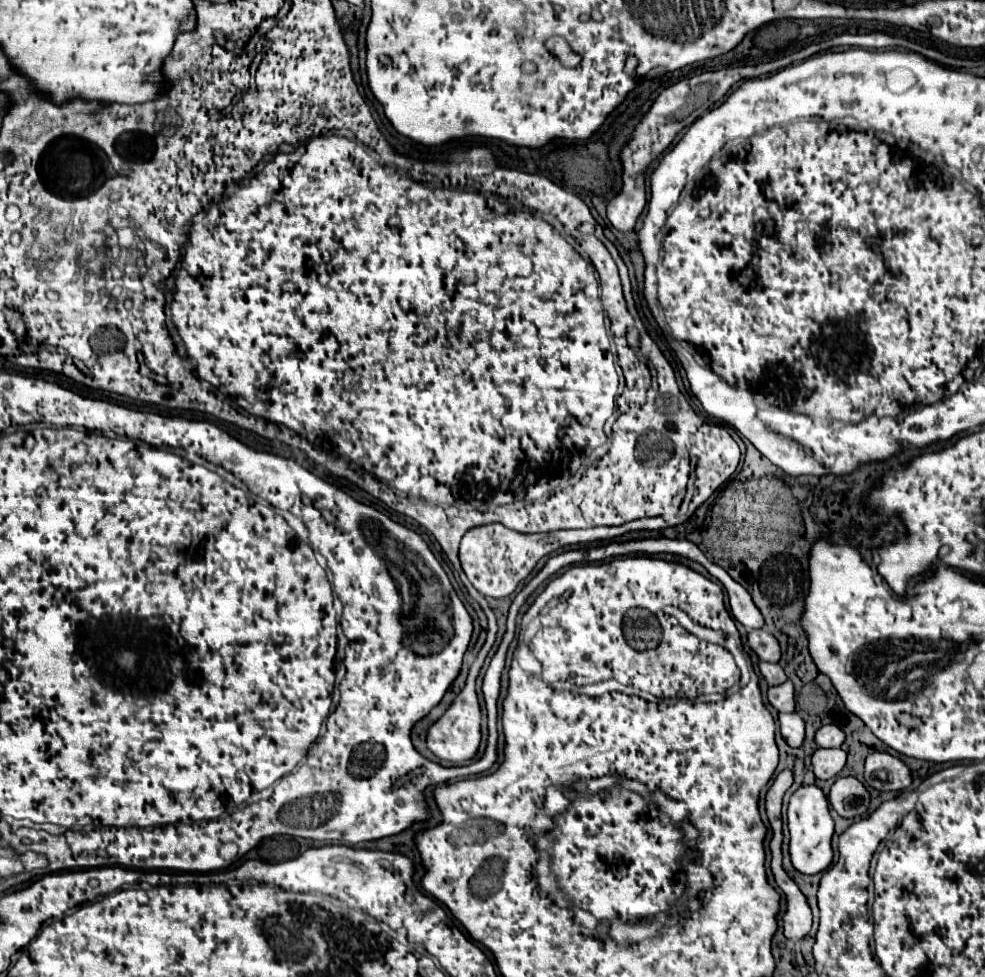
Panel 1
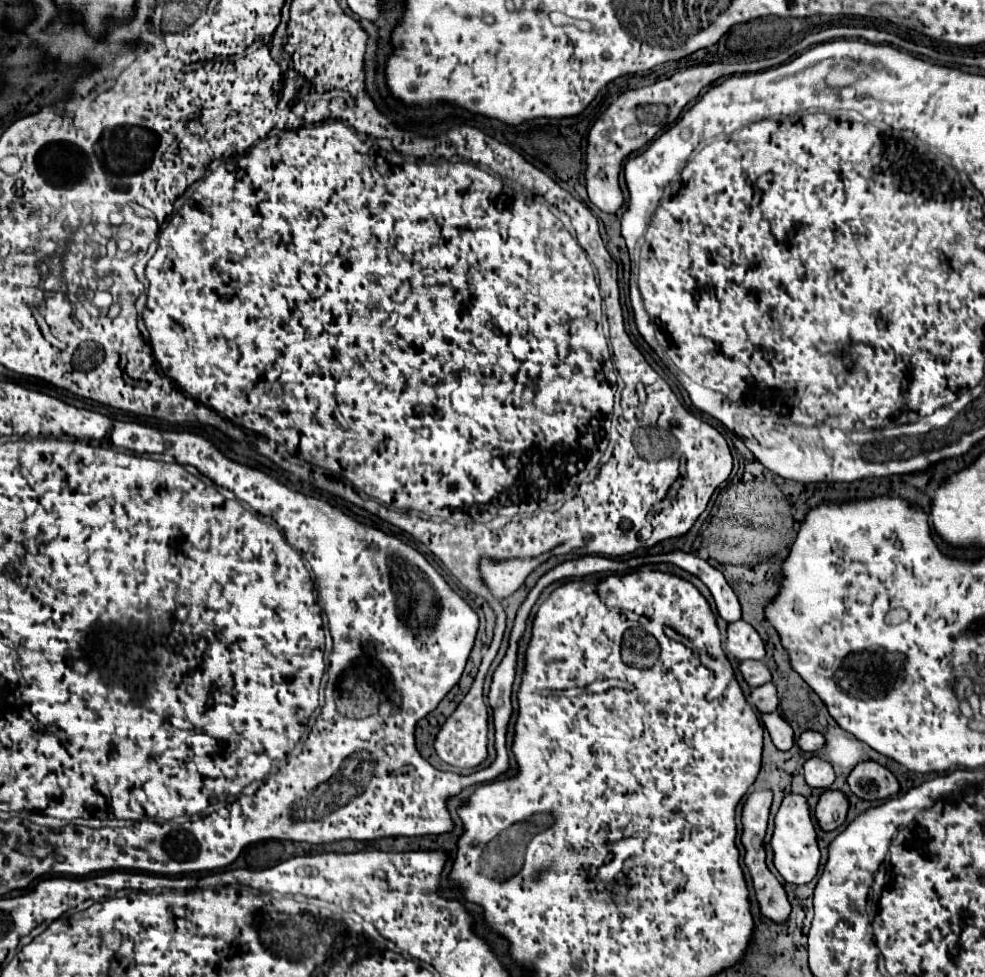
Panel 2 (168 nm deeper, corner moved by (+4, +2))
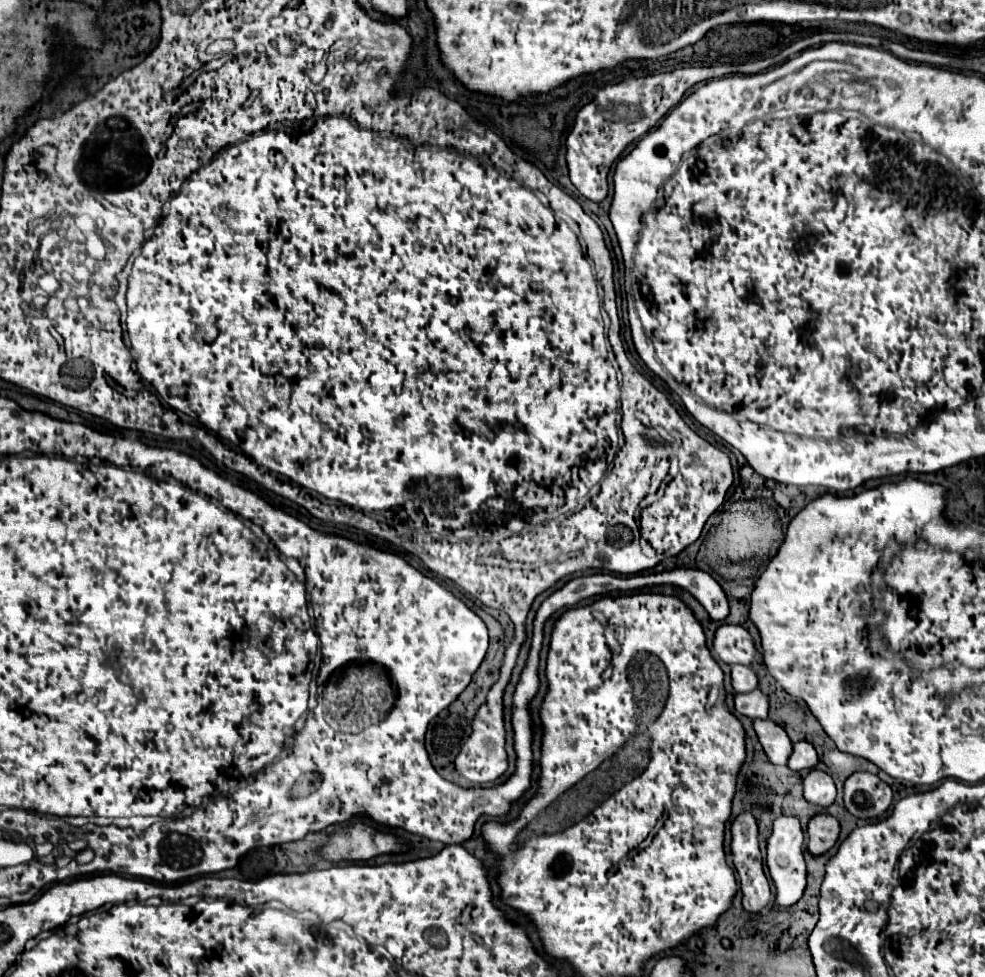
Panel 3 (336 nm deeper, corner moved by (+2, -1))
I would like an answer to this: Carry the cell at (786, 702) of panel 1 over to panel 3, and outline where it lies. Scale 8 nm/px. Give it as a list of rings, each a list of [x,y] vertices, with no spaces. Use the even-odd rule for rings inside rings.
[[[760,690],[734,696],[734,708],[748,718],[768,718],[768,698]]]

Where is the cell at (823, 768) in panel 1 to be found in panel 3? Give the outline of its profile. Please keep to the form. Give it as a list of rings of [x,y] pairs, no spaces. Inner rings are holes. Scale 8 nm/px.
[[[812,770],[804,778],[804,798],[806,798],[806,802],[810,802],[814,806],[828,808],[836,798],[834,780],[822,770]]]

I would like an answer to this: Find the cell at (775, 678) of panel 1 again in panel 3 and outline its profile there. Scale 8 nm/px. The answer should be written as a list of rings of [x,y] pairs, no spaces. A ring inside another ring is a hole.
[[[732,666],[732,688],[736,692],[750,692],[758,688],[758,678],[748,666]]]

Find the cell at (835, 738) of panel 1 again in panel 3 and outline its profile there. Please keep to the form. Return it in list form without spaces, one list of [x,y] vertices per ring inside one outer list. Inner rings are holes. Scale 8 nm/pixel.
[[[798,742],[794,744],[792,748],[792,754],[788,758],[788,768],[794,770],[794,772],[800,772],[800,770],[810,770],[818,764],[818,756],[816,756],[816,750],[810,742]]]

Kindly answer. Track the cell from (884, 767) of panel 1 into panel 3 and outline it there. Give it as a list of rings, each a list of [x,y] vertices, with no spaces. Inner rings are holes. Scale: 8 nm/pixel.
[[[854,772],[844,782],[844,806],[856,818],[878,818],[892,804],[892,790],[878,776]]]

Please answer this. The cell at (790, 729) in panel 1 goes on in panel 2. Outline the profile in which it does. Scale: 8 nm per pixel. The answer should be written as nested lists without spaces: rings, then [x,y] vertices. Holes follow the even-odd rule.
[[[778,711],[762,715],[762,721],[764,721],[764,725],[766,725],[766,729],[768,729],[768,733],[770,733],[770,737],[772,737],[774,745],[776,745],[778,749],[788,751],[788,749],[794,745],[794,731],[792,731],[792,727],[784,721],[784,717],[780,717]]]

